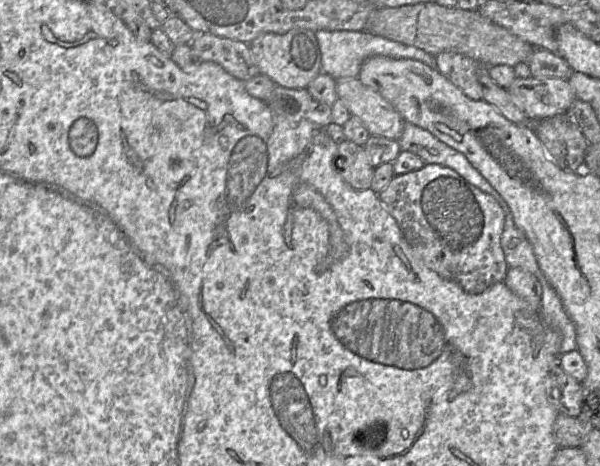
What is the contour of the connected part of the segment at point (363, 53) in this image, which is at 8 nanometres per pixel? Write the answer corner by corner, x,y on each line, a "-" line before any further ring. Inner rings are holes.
327,31
315,32
315,37
321,52
321,71
335,80
339,78
358,78
362,64
374,56
395,59
411,59
437,69
435,56
413,46
391,41
367,31

